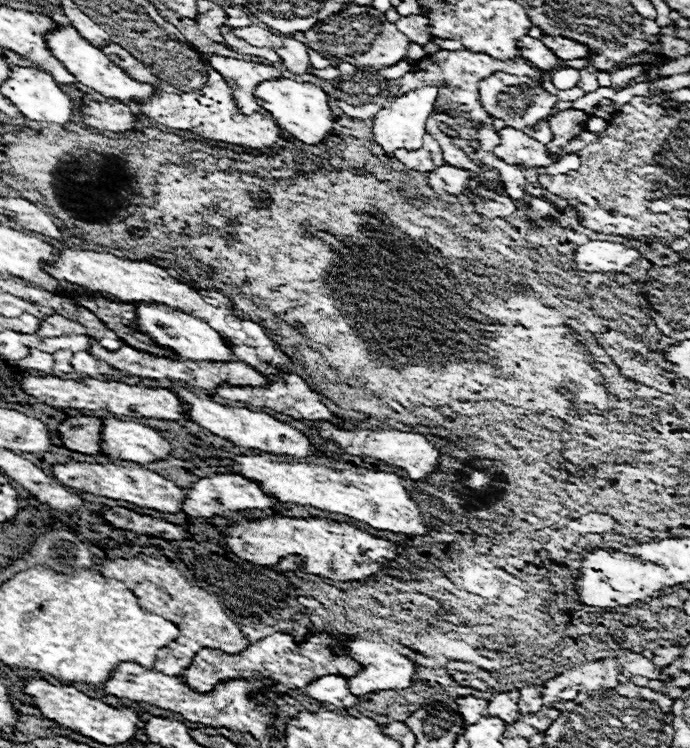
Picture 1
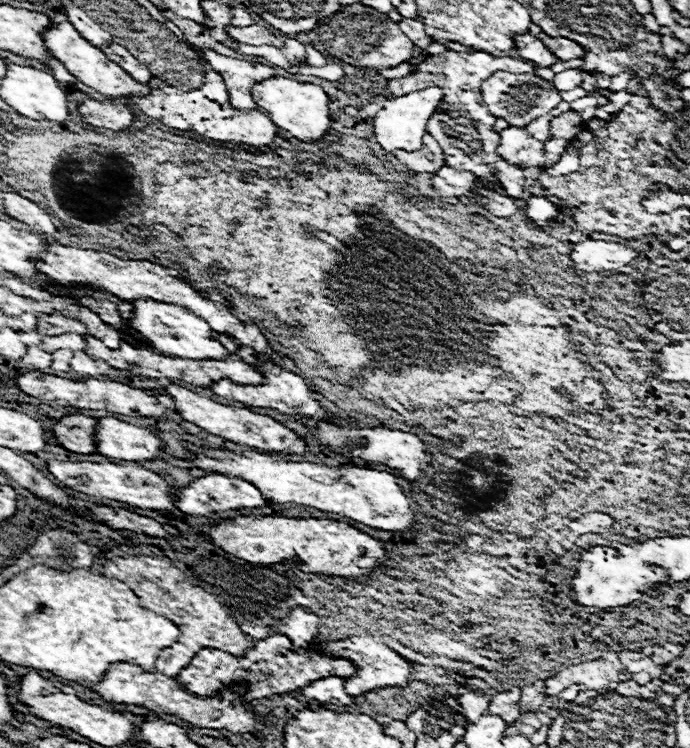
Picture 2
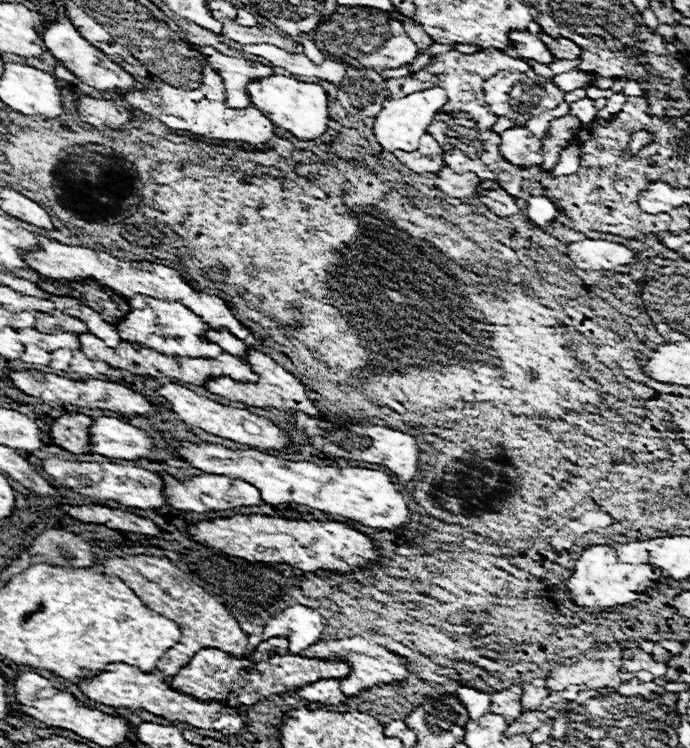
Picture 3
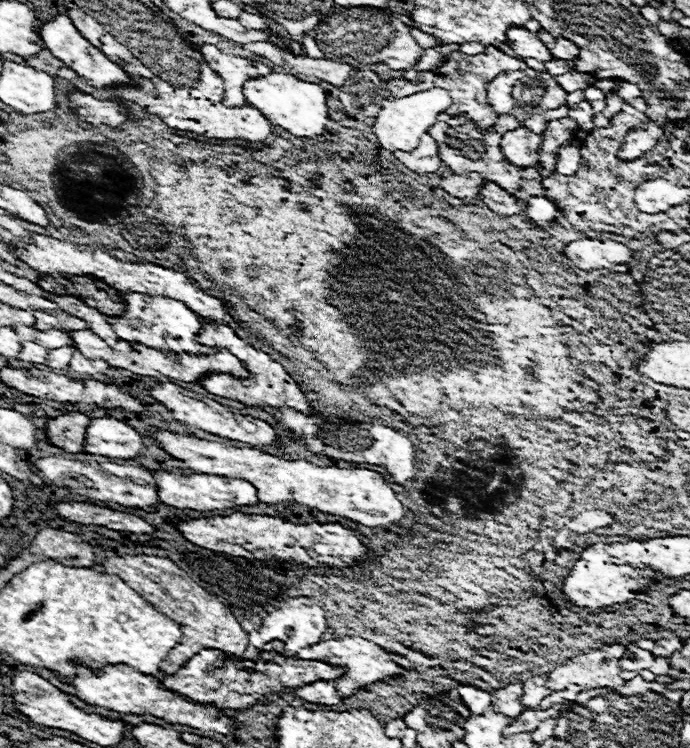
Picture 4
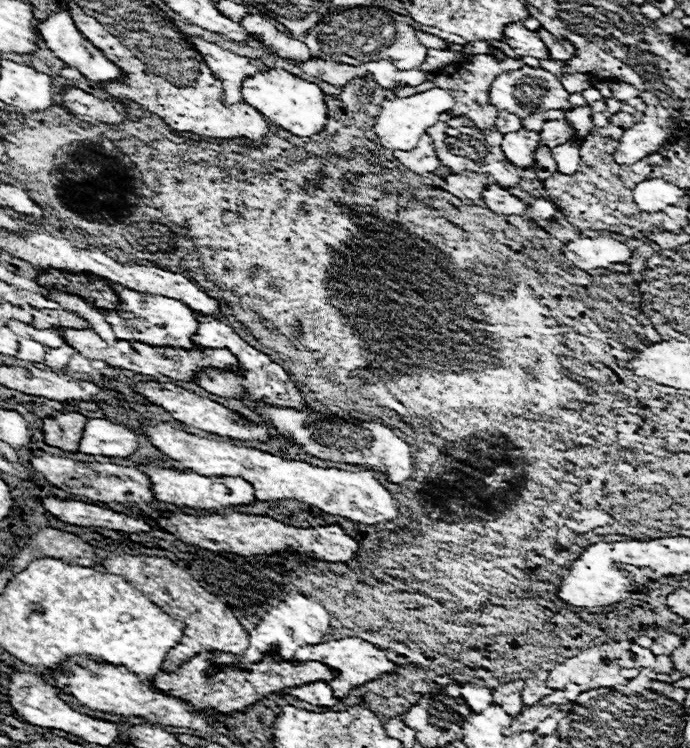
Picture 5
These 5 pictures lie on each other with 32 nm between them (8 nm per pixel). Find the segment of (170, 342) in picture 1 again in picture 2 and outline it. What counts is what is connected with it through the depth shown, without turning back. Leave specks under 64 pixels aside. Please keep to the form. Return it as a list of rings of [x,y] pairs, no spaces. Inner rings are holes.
[[[152,298],[132,300],[132,306],[134,306],[132,318],[126,324],[128,332],[122,336],[132,336],[138,340],[144,340],[154,350],[168,354],[168,356],[184,356],[184,358],[192,358],[192,360],[214,360],[216,356],[228,356],[226,348],[220,342],[210,338],[210,332],[212,332],[210,326],[202,318],[188,312],[186,308],[182,308],[178,304],[158,302]]]

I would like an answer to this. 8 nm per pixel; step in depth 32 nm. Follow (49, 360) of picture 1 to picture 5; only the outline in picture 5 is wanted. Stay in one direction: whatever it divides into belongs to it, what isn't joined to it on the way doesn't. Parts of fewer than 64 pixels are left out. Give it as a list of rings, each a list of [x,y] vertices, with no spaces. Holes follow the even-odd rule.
[[[20,338],[16,358],[18,360],[26,360],[26,362],[44,362],[44,346],[34,342],[34,340]]]

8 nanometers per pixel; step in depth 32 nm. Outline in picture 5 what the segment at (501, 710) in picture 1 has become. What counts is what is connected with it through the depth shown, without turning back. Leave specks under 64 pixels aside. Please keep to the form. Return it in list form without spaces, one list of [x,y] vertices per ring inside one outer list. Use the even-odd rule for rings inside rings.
[[[512,680],[506,684],[500,684],[498,688],[494,688],[494,704],[500,704],[512,718],[518,716],[524,708],[522,702],[522,688],[524,688],[524,680]]]

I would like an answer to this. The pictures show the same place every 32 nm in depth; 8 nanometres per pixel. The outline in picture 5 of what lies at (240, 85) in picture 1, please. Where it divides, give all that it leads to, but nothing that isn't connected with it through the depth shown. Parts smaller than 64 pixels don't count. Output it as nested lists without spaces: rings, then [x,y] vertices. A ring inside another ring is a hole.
[[[192,38],[190,42],[194,44],[194,50],[202,54],[212,74],[222,82],[222,102],[226,106],[242,102],[240,100],[240,80],[244,80],[244,76],[254,76],[256,72],[264,72],[264,68],[268,68],[260,60],[238,56],[202,38]]]

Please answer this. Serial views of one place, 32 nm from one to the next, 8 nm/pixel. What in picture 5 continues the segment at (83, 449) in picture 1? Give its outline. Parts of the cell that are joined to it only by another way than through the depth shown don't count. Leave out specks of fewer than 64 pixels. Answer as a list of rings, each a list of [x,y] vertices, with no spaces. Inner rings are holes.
[[[68,412],[68,414],[54,414],[42,420],[42,432],[44,432],[44,442],[50,446],[56,446],[64,452],[76,452],[78,442],[84,432],[84,420],[86,416],[78,412]]]

